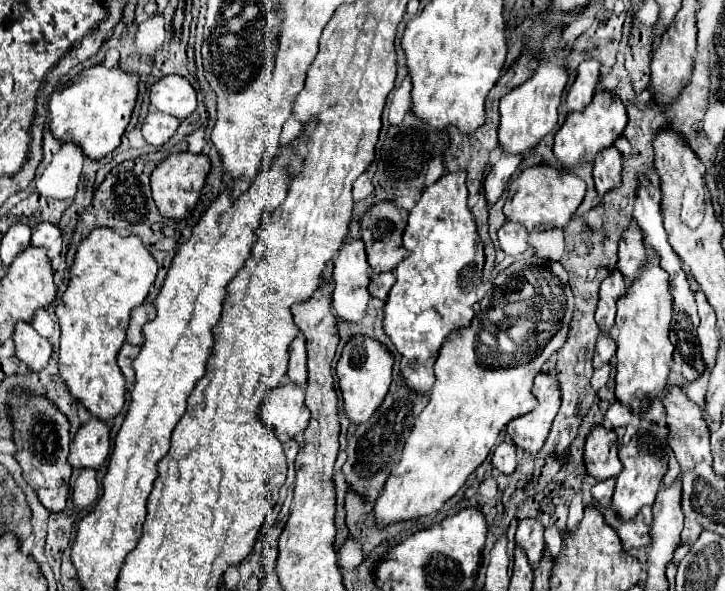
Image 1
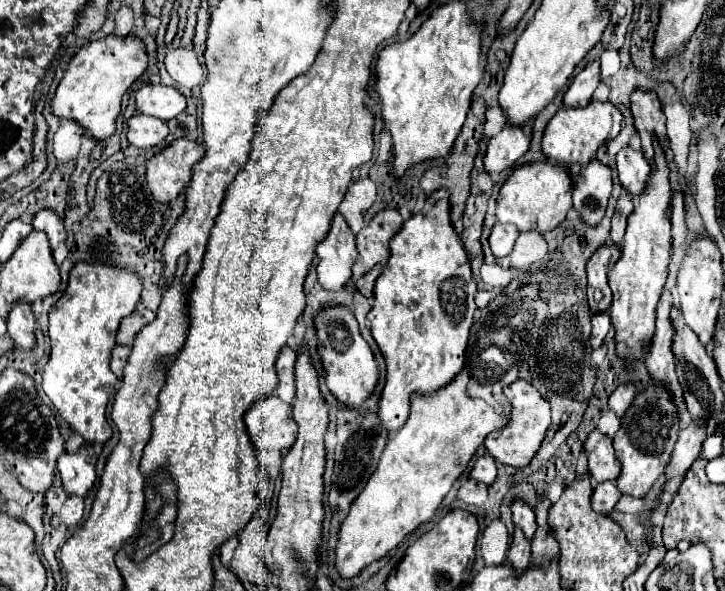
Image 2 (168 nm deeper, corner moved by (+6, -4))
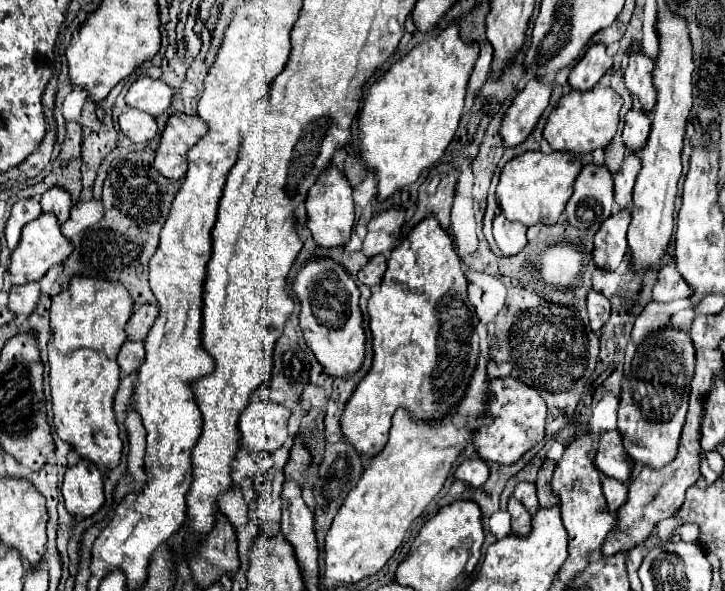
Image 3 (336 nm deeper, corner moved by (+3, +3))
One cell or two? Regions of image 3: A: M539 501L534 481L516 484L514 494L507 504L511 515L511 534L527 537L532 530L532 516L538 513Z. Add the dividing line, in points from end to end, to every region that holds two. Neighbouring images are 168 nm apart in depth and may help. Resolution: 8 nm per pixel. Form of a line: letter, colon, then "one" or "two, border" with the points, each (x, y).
A: two, border (512, 497), (522, 506), (531, 516)

